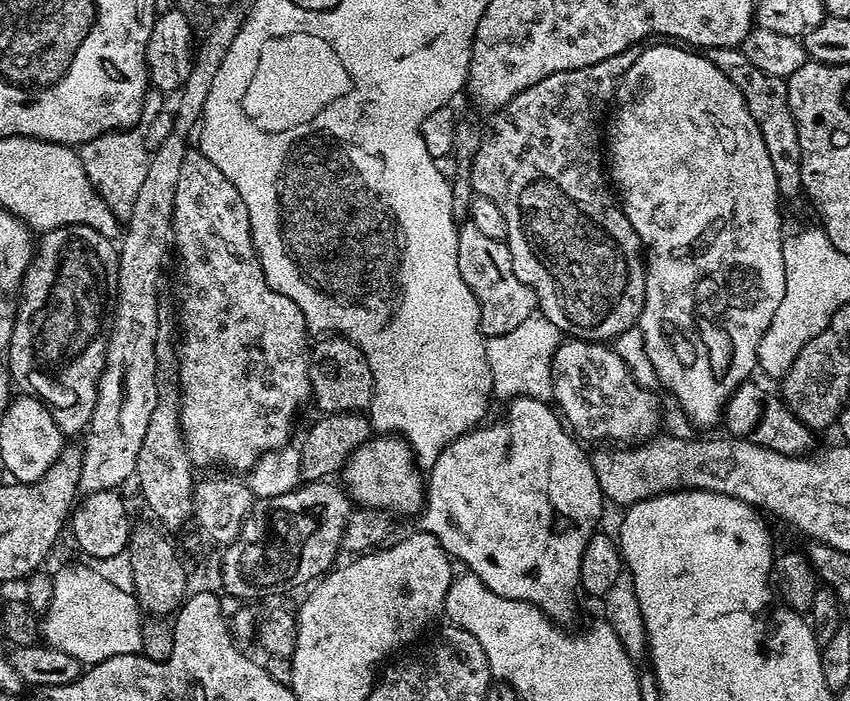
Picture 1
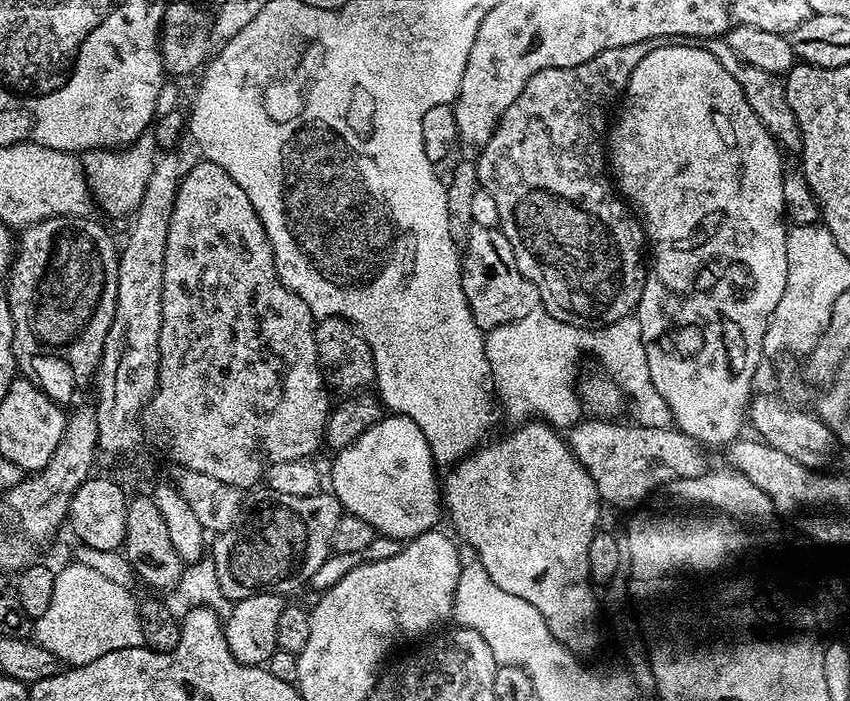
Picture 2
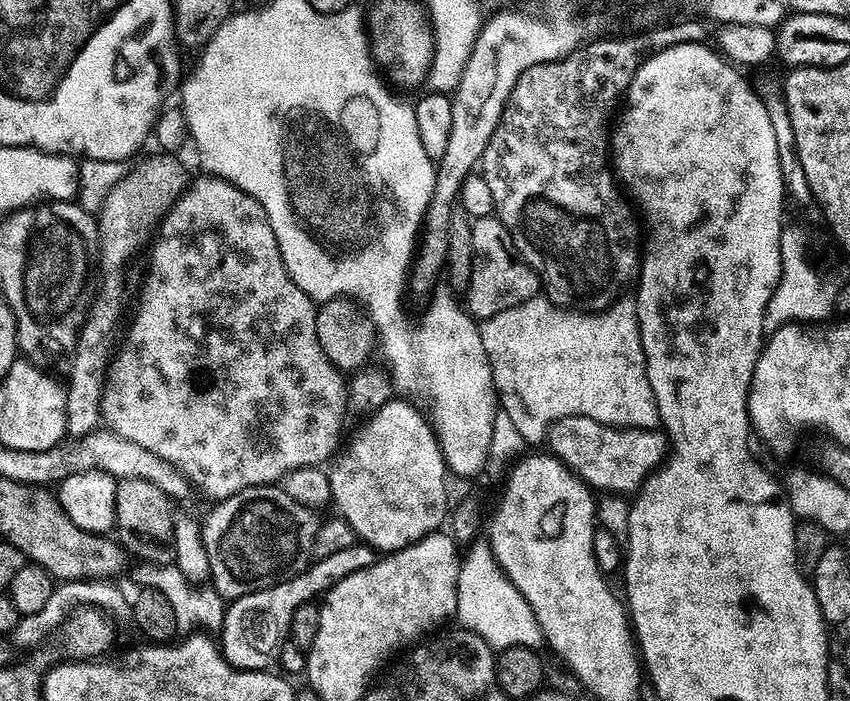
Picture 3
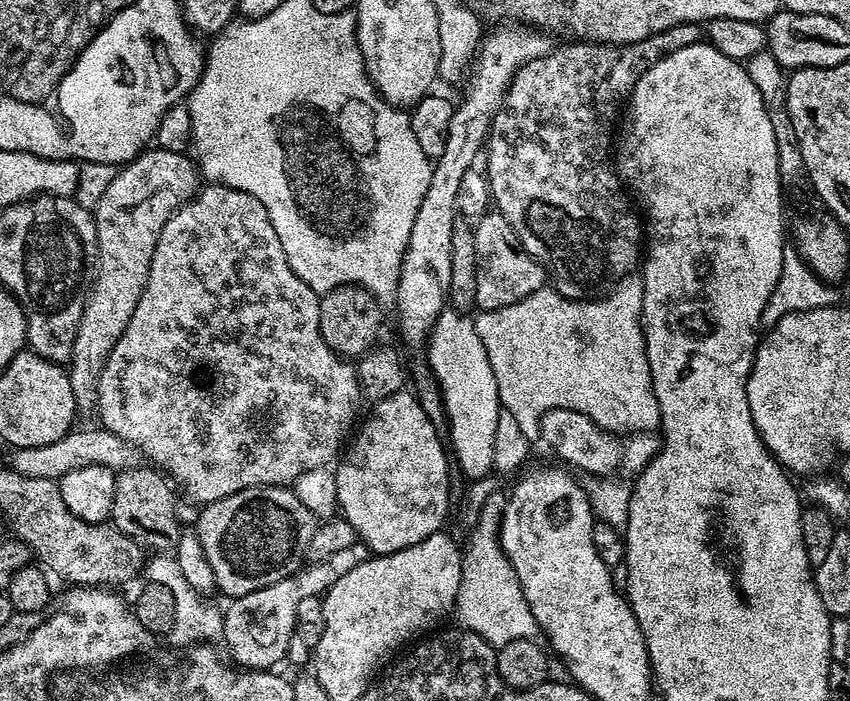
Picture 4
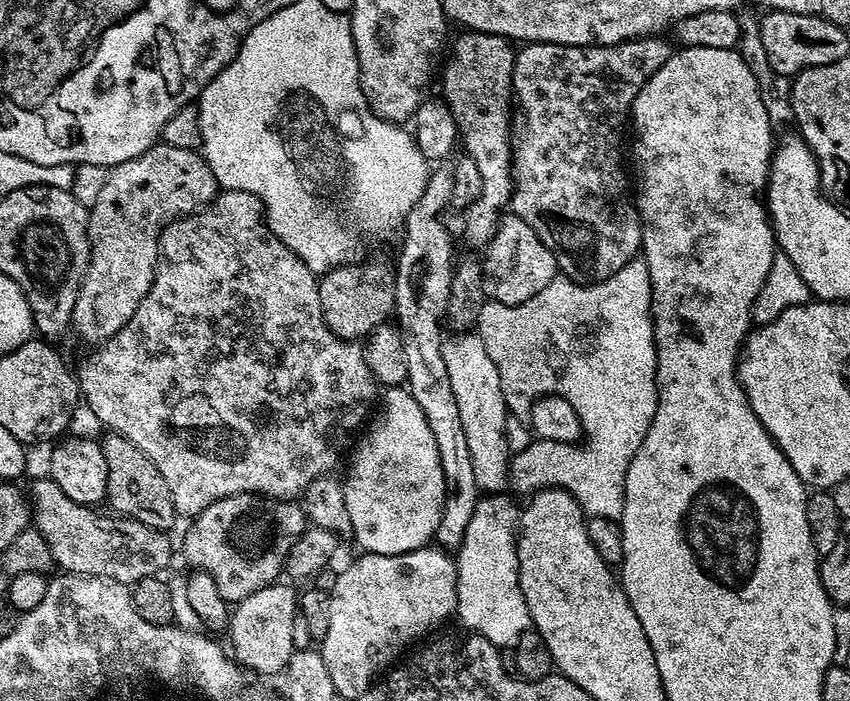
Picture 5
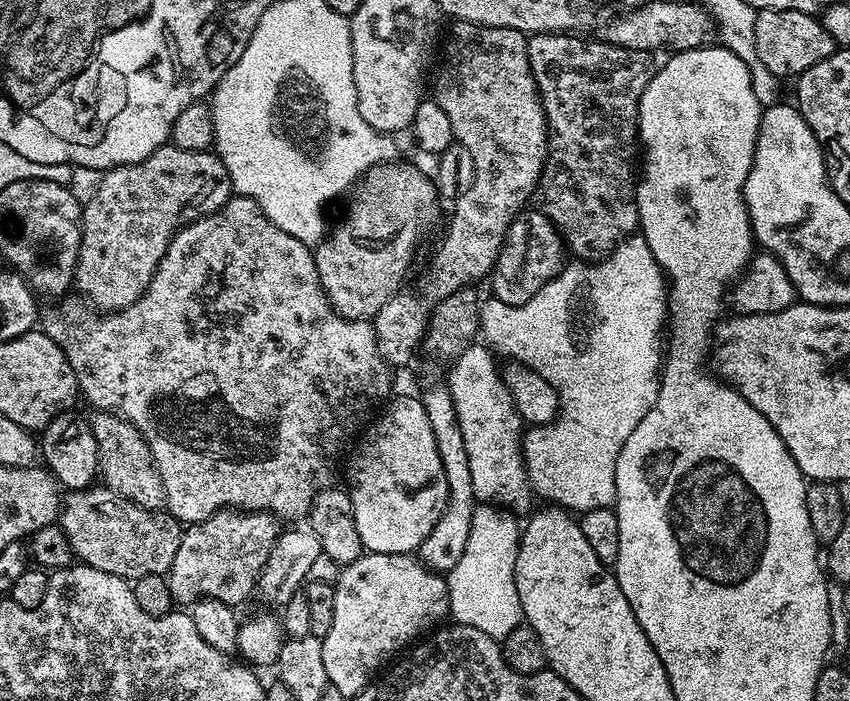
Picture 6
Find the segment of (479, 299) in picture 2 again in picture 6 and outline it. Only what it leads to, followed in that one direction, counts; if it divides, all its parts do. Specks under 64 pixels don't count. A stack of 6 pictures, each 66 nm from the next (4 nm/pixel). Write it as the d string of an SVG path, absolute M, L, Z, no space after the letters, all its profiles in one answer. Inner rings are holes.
M533 210L529 216L517 216L490 273L491 295L510 306L522 306L530 302L530 298L534 298L534 294L538 294L538 290L542 290L542 286L546 286L546 282L553 280L560 269L565 267L564 256L566 245L556 225L543 212Z

